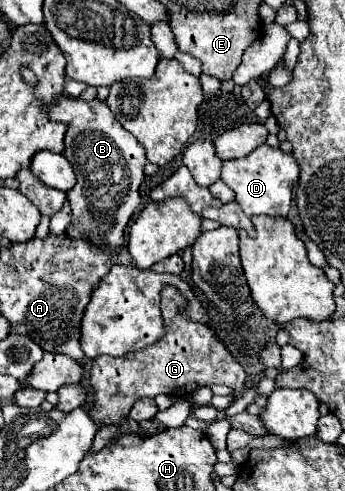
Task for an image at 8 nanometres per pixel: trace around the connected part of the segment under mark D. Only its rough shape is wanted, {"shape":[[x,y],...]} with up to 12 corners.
{"shape":[[267,143],[223,163],[247,217],[287,217],[299,165]]}

